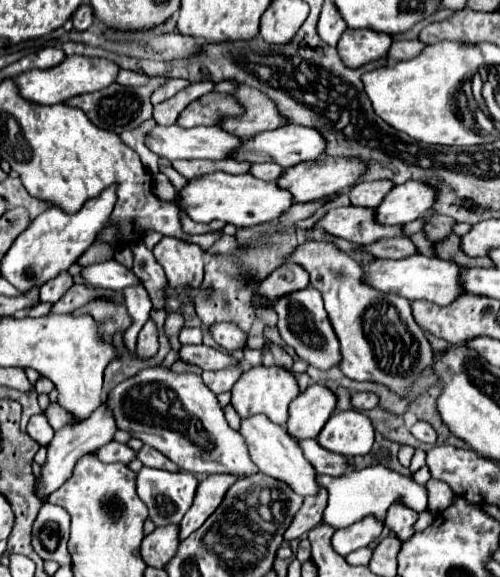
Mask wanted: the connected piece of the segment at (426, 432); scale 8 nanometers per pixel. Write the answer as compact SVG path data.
M419 420L417 424L411 426L411 434L413 434L417 440L429 442L429 444L435 444L435 440L437 440L437 434L435 434L433 426L427 424L427 422L423 422L423 420Z

